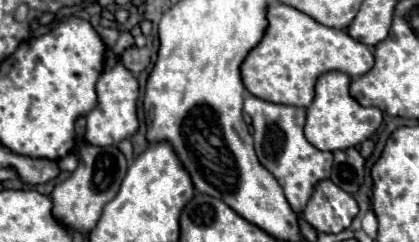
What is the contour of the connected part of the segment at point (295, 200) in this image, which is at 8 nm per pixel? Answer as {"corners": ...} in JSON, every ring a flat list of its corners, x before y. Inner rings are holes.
{"corners":[[246,95,244,111,252,119,252,129,254,129,252,137,254,137,254,147,256,147,258,159,280,181,280,187,284,189,284,195,286,195,290,207,296,213,302,213,314,191,314,185,320,183,322,179,330,177,332,153,324,153,306,141,304,131,302,131,304,123,306,123,304,107,278,105,278,103,258,99,254,95],[274,149,276,149,276,155,274,155]]}

